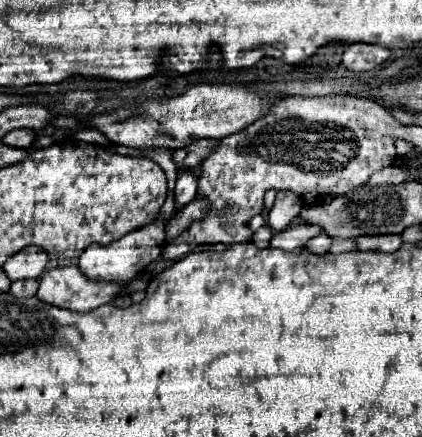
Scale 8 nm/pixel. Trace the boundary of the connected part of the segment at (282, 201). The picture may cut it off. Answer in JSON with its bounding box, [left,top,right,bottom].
[268,189,302,231]

